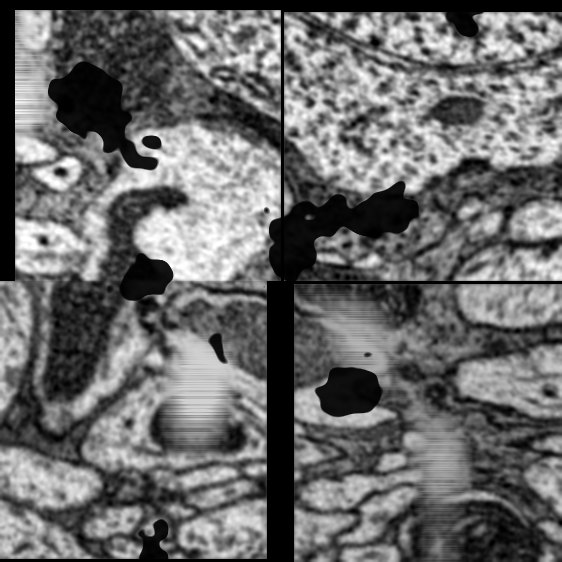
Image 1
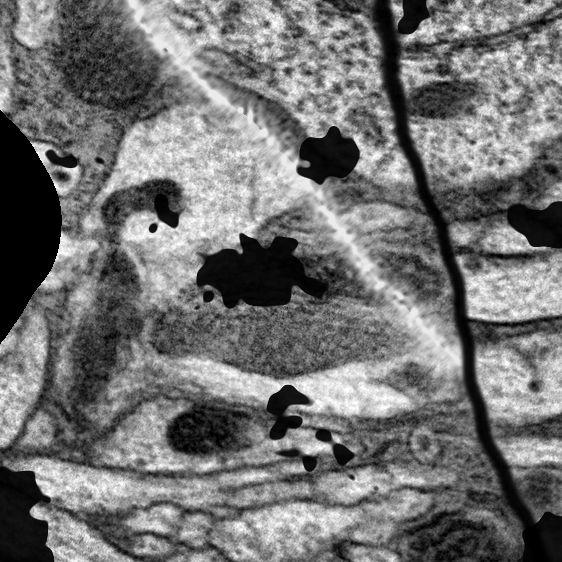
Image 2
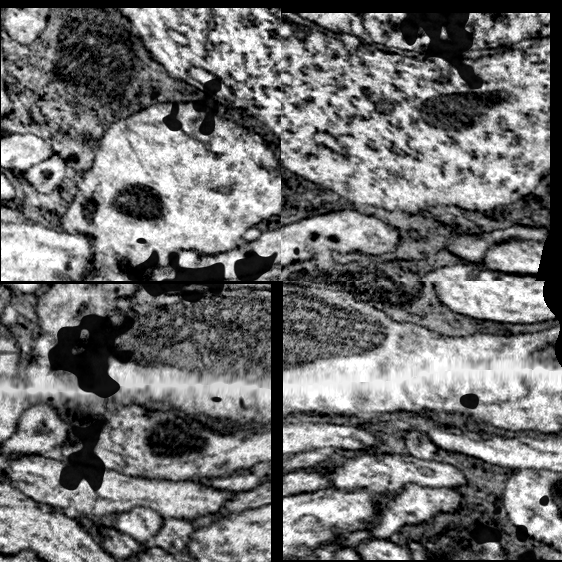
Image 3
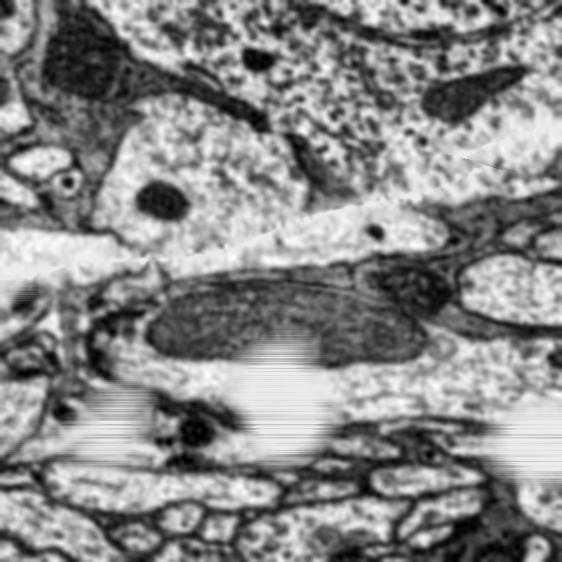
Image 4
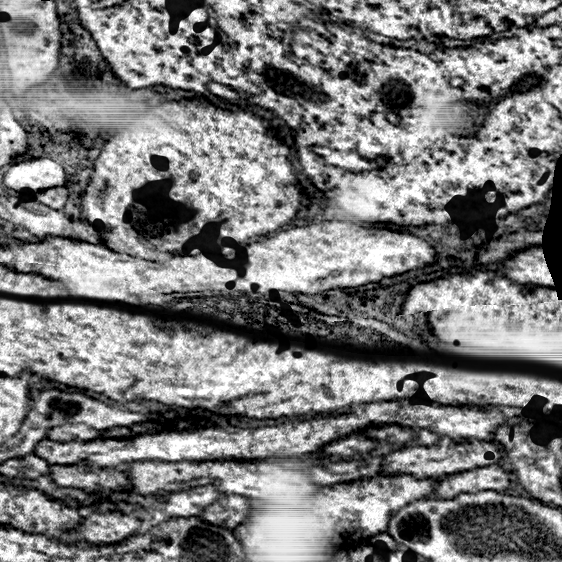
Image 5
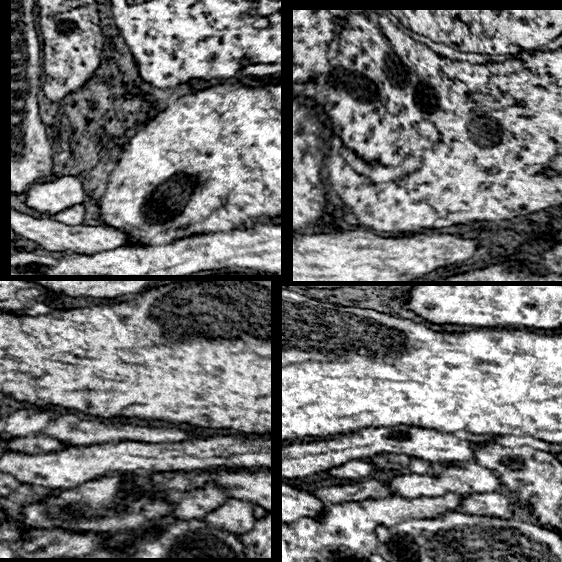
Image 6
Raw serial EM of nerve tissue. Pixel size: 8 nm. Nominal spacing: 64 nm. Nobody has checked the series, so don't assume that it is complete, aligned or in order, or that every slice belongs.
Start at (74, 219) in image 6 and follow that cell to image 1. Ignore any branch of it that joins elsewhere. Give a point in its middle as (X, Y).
(58, 177)

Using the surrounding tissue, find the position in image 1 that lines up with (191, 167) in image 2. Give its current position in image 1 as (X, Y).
(200, 177)

